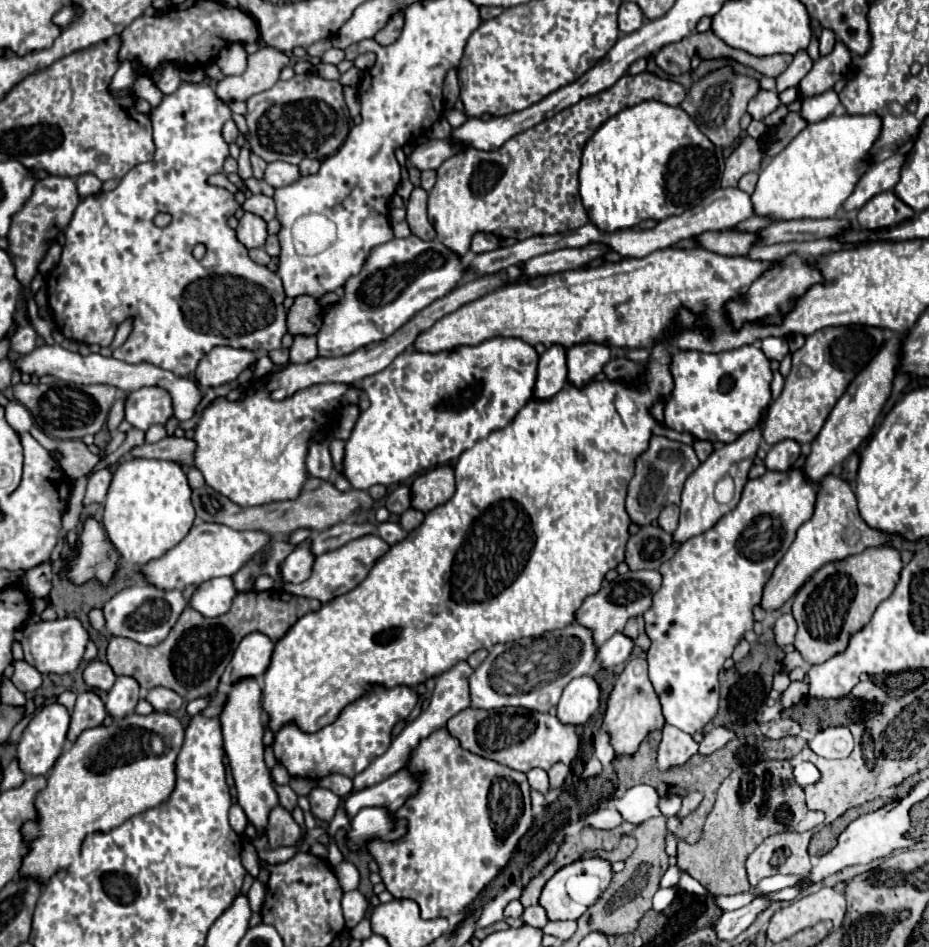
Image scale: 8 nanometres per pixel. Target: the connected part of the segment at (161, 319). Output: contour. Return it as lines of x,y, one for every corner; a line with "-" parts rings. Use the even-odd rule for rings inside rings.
182,83
150,111
156,145
154,159
130,169
114,191
90,195
76,207
66,227
62,259
52,270
47,285
52,319
66,339
110,347
116,327
126,317
134,317
130,337
112,355
126,363
146,361
178,377
192,375
198,361
218,345
256,353
280,349
280,341
286,335
286,309
282,307
286,295
282,281
268,267
250,261
246,247
236,239
234,229
228,227
228,219
240,207
234,195
206,183
210,175
224,171
224,161
230,157
228,143
222,139
222,125
230,115
230,107
210,85
-
158,213
168,213
172,223
156,227
152,219
-
196,243
204,243
208,249
200,261
192,257

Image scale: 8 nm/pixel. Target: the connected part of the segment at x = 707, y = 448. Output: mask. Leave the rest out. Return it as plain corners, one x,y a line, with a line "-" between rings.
694,439
694,449
696,449
696,455
698,455
698,459
700,461
704,461
710,453
712,453
712,449
714,449
714,445
710,443
710,441
702,441
702,439

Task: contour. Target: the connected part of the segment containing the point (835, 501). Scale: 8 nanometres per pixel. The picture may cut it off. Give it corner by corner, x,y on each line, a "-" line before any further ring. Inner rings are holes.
836,471
826,475
818,487
818,501
816,501
814,515
810,521
800,525
796,541
786,551
782,561
778,561
772,577
764,585
764,595
762,595
760,607
764,611
780,609
790,597
794,597
794,593
806,583
806,579
810,579
822,565
826,565
830,561
846,559
846,557
862,553
870,547
880,547
892,539
896,539
896,535
890,535
890,533
884,533
884,531
878,531
878,529
866,525
866,521
858,513
856,495
854,495
852,487
846,483
846,479
842,479

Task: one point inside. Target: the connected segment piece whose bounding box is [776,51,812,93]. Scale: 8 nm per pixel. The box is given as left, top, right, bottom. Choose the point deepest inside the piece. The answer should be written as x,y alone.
802,63

